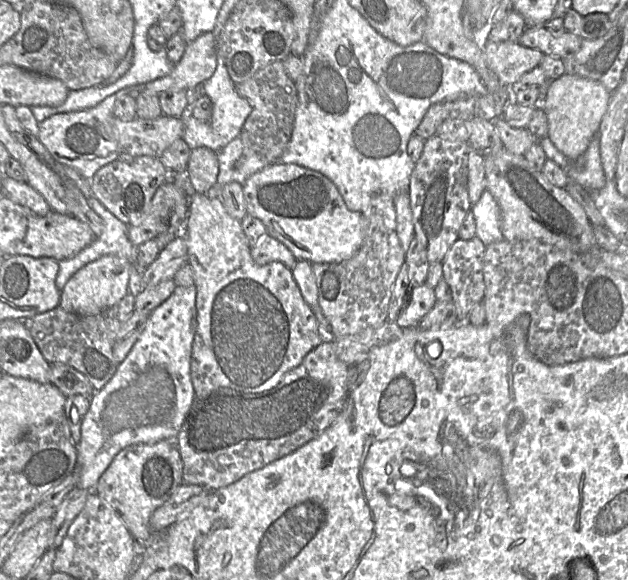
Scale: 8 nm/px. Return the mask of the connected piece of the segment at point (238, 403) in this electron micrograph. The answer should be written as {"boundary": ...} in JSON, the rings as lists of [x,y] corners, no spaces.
{"boundary":[[[322,340],[321,343],[319,343],[311,352],[309,352],[309,354],[305,356],[303,361],[297,367],[291,369],[283,376],[277,386],[266,392],[246,393],[231,388],[221,388],[211,392],[205,397],[196,397],[186,415],[177,437],[175,438],[175,443],[183,462],[182,483],[200,485],[209,491],[217,490],[221,487],[234,483],[244,475],[254,470],[260,469],[271,462],[288,455],[307,442],[318,437],[337,419],[343,410],[349,392],[351,374],[352,367],[342,362],[337,357],[333,342]]]}

